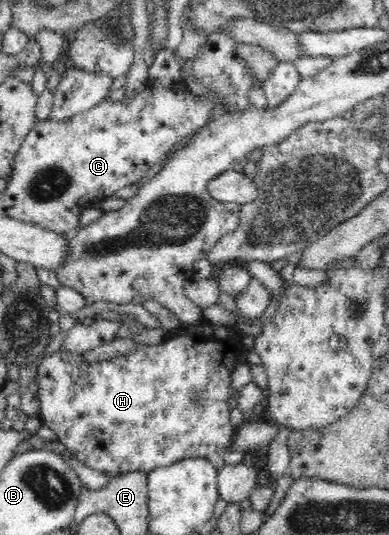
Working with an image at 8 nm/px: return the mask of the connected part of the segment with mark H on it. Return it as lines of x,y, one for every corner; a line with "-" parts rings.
206,320
200,323
189,325
187,328
181,326
177,330
171,331
163,342
159,345
139,345
127,356
117,357
107,361
100,361
96,364
90,364
83,360
83,353
67,353
61,349
49,353
43,361
38,364
35,380
37,383
37,395
39,395
39,412
37,416
42,424
55,432
56,438
63,443
67,450
71,452
72,457
85,463
85,465
111,475
111,478
117,477
127,472
141,470
149,472
162,466
169,466
179,462
184,458
199,457
203,458
209,454
223,454
221,450
227,448
234,439
234,427
231,425
229,417
229,399
231,398
231,373
240,362
239,359
248,349
241,343
241,336
245,329
240,324
235,326
213,325

